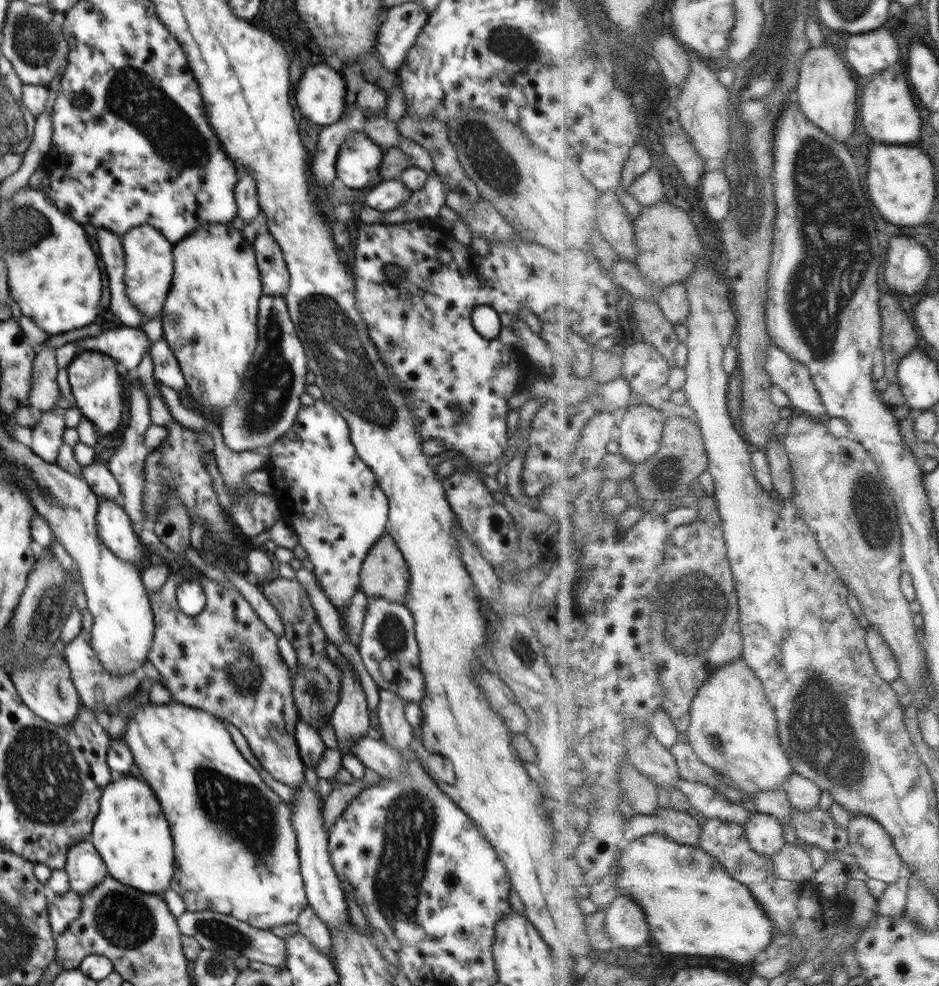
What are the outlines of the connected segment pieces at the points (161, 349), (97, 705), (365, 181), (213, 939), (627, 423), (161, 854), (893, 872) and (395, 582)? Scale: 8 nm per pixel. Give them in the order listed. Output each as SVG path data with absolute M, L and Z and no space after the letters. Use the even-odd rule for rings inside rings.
M164 338L151 344L150 356L157 384L164 384L164 386L178 391L185 389L185 376L180 370L170 345Z
M74 606L69 615L66 615L66 621L60 632L60 639L65 644L64 657L68 663L71 679L75 689L79 694L79 699L84 706L92 710L100 722L104 725L108 723L110 715L105 713L105 708L110 704L116 704L118 700L126 698L136 692L138 688L130 688L130 680L114 680L102 663L95 656L94 649L91 645L91 639L86 639L80 635L81 631L81 614Z
M366 132L348 134L335 162L337 183L348 188L366 189L374 184L384 155L384 150L366 136Z
M210 910L185 911L177 918L177 923L181 934L194 938L202 949L224 954L232 959L245 956L248 960L265 963L267 969L272 970L280 970L287 966L286 944L282 938L274 936L269 930L254 928L233 916Z
M640 400L632 402L627 408L624 418L619 419L618 427L621 432L621 452L624 453L635 465L656 458L663 443L667 417L656 406L650 406Z
M129 774L126 776L115 776L115 779L110 784L108 784L108 786L104 787L102 796L100 797L99 801L99 814L94 820L92 833L89 835L89 839L95 847L95 850L102 857L104 865L106 865L107 867L108 875L111 878L114 878L114 880L118 880L118 882L124 884L125 886L130 886L136 888L136 890L141 890L143 893L158 894L160 892L165 892L166 890L171 888L170 880L172 880L172 876L174 876L175 853L174 850L172 850L173 837L170 831L170 825L168 824L167 819L162 813L155 792L150 788L150 785L142 778L139 779L138 777Z
M864 813L852 815L849 832L852 852L870 877L892 884L907 874L905 860L880 821Z
M385 534L373 548L367 553L367 557L361 566L360 590L370 598L385 598L392 603L403 604L409 584L411 583L411 574L401 550L397 547L395 540L388 534Z

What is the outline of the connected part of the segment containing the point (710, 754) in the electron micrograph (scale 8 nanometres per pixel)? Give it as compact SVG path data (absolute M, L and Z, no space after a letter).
M745 656L718 669L694 699L693 718L688 730L690 743L706 764L722 773L730 785L740 789L745 795L782 787L796 774L794 762L784 750L779 733L777 709L774 708L776 706L770 700L765 682L750 666Z

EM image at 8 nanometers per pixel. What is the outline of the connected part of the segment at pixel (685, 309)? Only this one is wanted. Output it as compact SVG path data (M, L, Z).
M678 283L661 291L660 305L668 320L674 325L687 325L691 315L689 288Z

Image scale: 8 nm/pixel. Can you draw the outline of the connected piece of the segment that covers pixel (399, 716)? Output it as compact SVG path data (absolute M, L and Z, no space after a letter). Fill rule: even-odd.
M379 689L379 698L377 713L383 740L397 751L407 750L417 739L417 731L405 717L405 705L408 702L386 689Z

